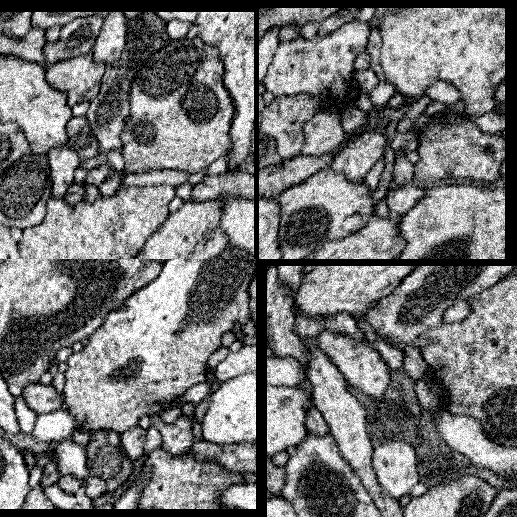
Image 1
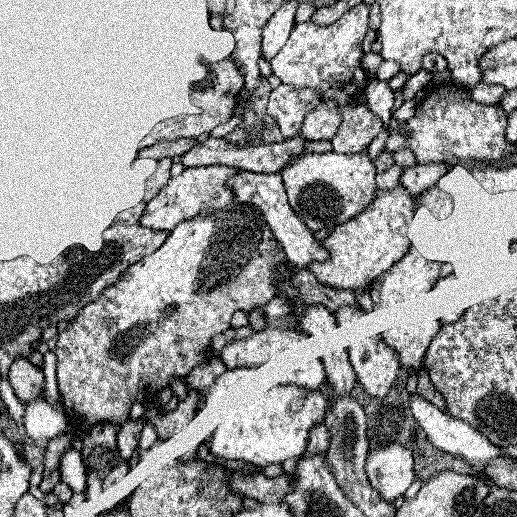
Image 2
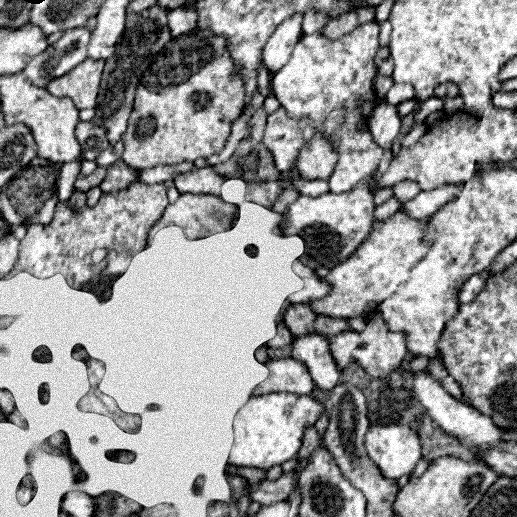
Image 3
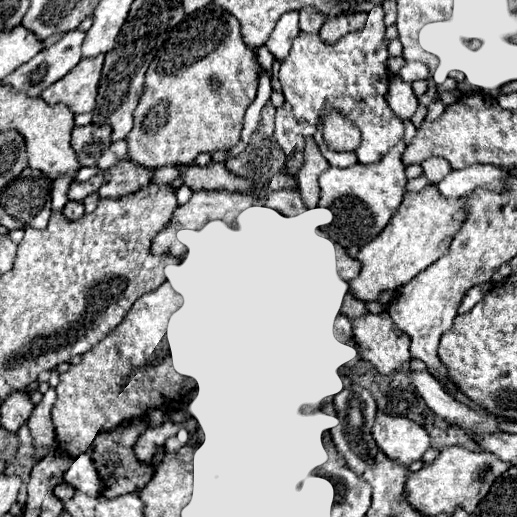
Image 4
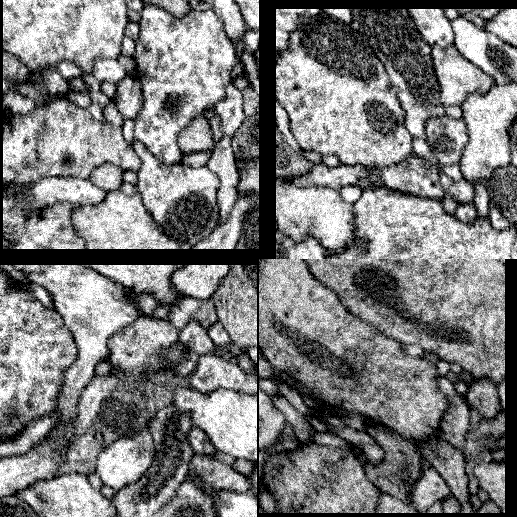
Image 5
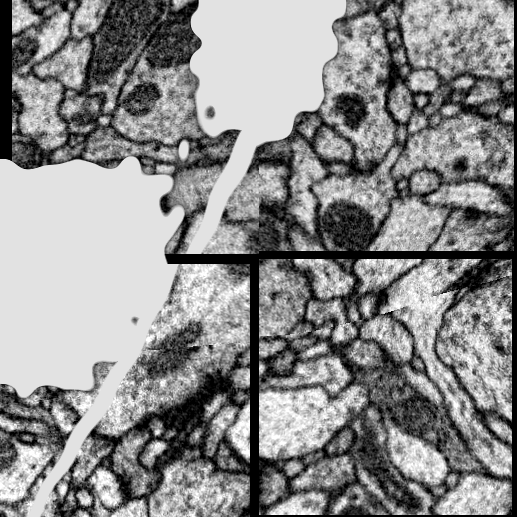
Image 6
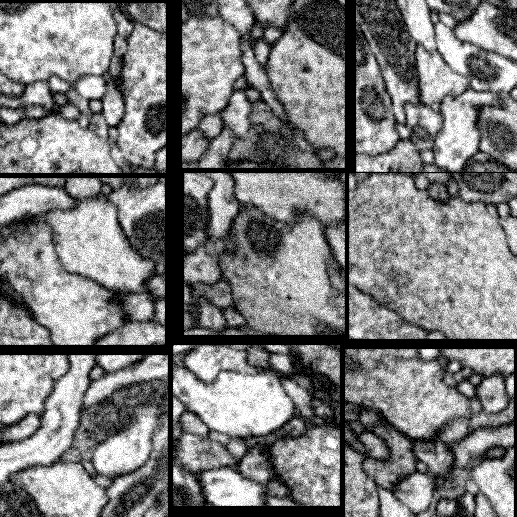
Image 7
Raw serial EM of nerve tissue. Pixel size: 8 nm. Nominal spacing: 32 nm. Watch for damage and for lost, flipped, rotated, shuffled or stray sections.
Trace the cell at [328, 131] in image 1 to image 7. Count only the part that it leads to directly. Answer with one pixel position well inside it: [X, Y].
[187, 149]

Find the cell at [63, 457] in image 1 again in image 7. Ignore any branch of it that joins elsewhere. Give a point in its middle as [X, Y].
[415, 493]

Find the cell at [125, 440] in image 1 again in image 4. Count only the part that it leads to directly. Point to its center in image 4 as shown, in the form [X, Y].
[155, 437]

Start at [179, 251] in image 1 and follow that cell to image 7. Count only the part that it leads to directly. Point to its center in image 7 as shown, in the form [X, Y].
[280, 190]

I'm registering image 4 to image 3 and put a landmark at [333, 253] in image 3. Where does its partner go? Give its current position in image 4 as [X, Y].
[361, 230]

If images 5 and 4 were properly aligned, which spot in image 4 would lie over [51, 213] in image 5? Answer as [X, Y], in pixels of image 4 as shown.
[492, 204]

